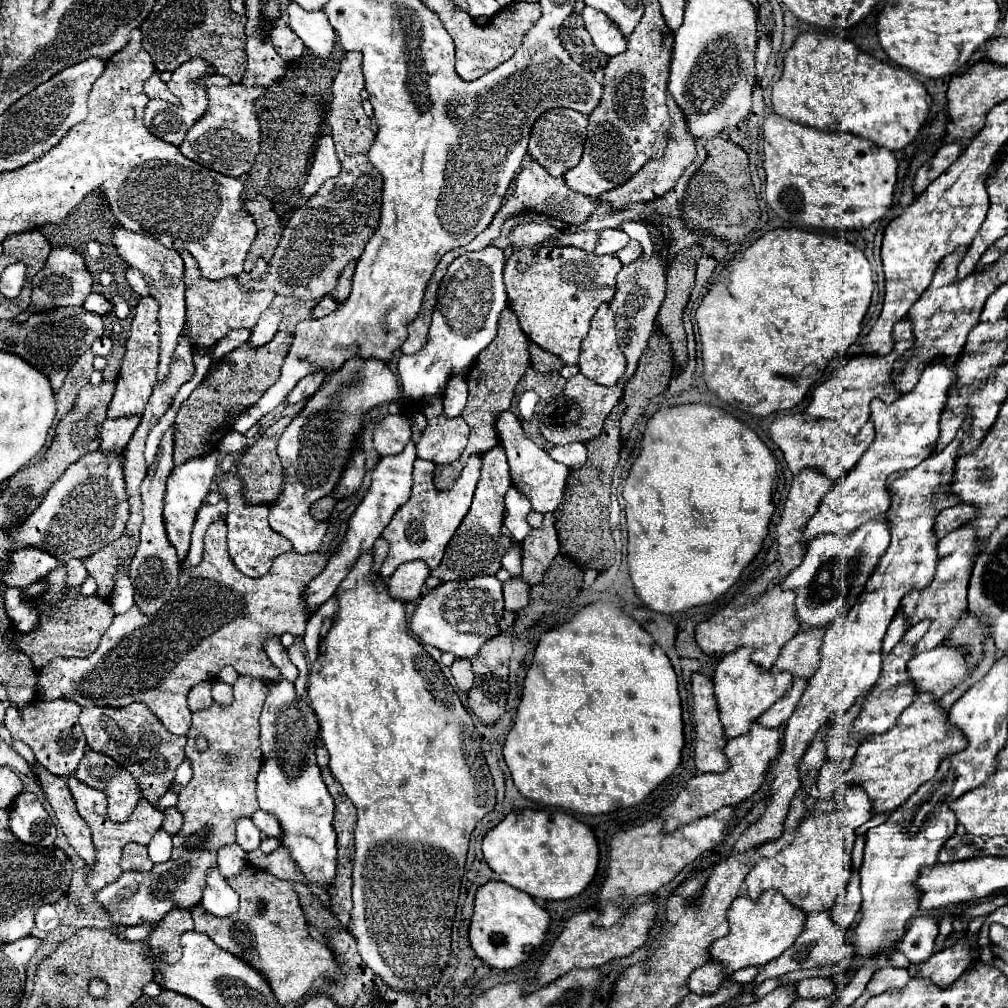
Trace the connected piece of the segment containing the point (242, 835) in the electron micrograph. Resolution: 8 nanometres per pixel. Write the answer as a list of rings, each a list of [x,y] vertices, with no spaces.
[[[239,817],[237,819],[237,843],[243,851],[253,851],[259,847],[261,831],[253,825],[251,817]]]

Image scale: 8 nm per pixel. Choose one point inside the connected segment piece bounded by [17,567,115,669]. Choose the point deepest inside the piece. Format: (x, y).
(72, 625)

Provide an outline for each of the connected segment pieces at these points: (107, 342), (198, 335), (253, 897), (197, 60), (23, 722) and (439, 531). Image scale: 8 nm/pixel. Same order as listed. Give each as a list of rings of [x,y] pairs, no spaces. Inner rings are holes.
[[[103,335],[103,337],[97,337],[97,339],[93,341],[91,349],[93,349],[95,355],[106,357],[109,355],[109,351],[111,351],[111,345],[113,345],[111,339],[105,339],[105,335]]]
[[[179,251],[185,261],[185,297],[187,297],[187,323],[185,333],[195,349],[213,347],[221,337],[225,337],[231,329],[241,327],[255,327],[259,315],[271,305],[275,293],[271,291],[257,291],[257,293],[243,293],[235,277],[225,277],[221,281],[209,281],[201,275],[197,261],[189,251]]]
[[[247,865],[241,875],[229,877],[227,883],[241,897],[237,913],[215,917],[199,903],[191,909],[195,929],[209,935],[225,951],[237,955],[243,961],[249,961],[249,965],[263,971],[281,1005],[289,1005],[307,997],[313,989],[313,981],[319,975],[331,975],[335,979],[341,977],[333,953],[327,949],[327,945],[315,941],[307,933],[307,921],[299,907],[297,891],[289,881],[281,881],[267,871],[259,871],[253,865]]]
[[[193,57],[191,61],[179,65],[175,71],[173,71],[173,77],[169,81],[169,91],[175,95],[175,103],[169,103],[169,101],[149,101],[147,103],[147,109],[145,109],[145,127],[159,139],[171,143],[171,145],[177,145],[183,143],[187,131],[207,113],[207,107],[209,107],[209,97],[205,93],[205,87],[197,83],[199,77],[207,77],[207,75],[215,75],[215,69],[203,61],[201,57]]]
[[[55,699],[53,703],[33,701],[31,707],[27,707],[25,711],[17,711],[11,705],[9,711],[5,713],[4,722],[13,739],[19,739],[33,749],[35,757],[39,759],[39,765],[43,765],[53,775],[65,777],[65,775],[73,775],[77,771],[77,767],[87,751],[85,735],[79,725],[79,713],[81,713],[81,707],[67,699],[59,699],[59,701]]]
[[[471,455],[467,461],[467,467],[461,471],[455,485],[447,491],[439,491],[433,485],[433,463],[415,459],[411,499],[403,507],[399,507],[399,511],[393,515],[391,523],[383,531],[383,537],[391,545],[389,555],[385,557],[379,571],[383,579],[389,579],[401,563],[407,563],[413,559],[423,559],[431,569],[439,565],[449,539],[453,537],[453,533],[457,531],[457,527],[461,525],[463,517],[467,515],[471,507],[473,491],[479,481],[479,471],[481,471],[481,455]]]

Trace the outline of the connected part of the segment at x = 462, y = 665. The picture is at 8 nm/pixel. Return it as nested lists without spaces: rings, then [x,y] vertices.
[[[455,659],[455,663],[451,665],[451,673],[461,691],[469,691],[473,687],[473,671],[469,659]]]

